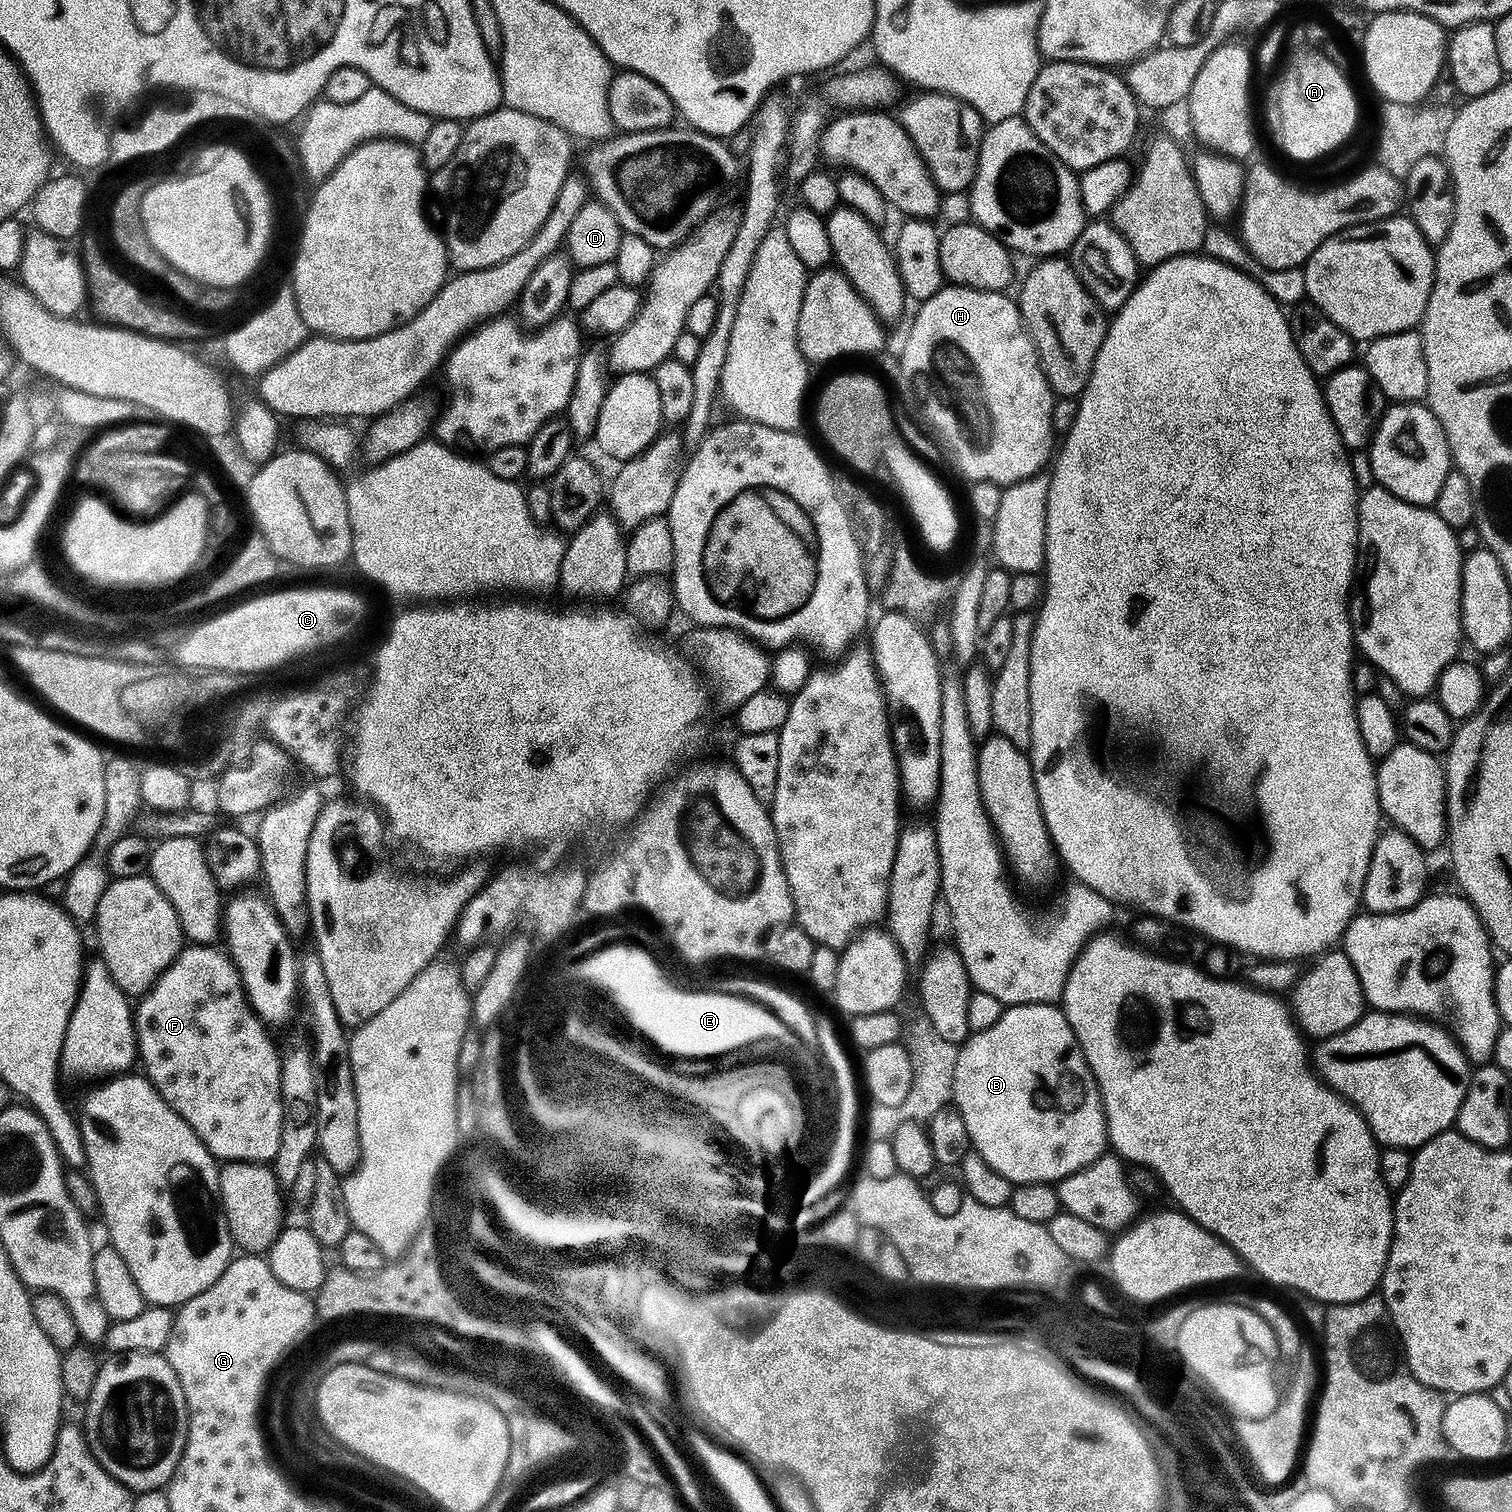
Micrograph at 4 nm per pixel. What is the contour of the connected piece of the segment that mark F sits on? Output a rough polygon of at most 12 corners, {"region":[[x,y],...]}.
{"region":[[181,948],[134,1008],[143,1075],[220,1162],[268,1164],[280,1057],[240,972]]}

